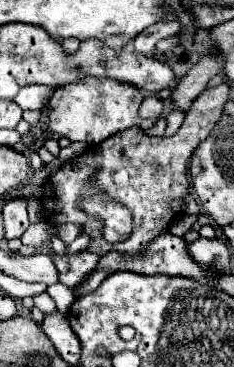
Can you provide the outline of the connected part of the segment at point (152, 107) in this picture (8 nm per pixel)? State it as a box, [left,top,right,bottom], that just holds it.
[139,96,161,118]

